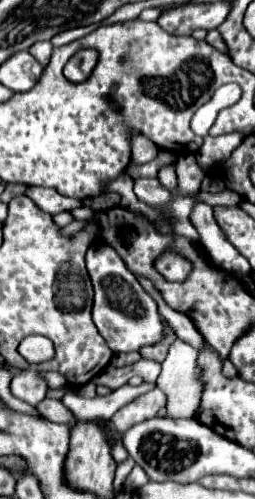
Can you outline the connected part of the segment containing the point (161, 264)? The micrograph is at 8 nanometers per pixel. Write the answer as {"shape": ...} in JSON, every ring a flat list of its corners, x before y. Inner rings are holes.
{"shape":[[166,252,156,260,156,270,170,282,182,282,190,274,190,262,178,254]]}

